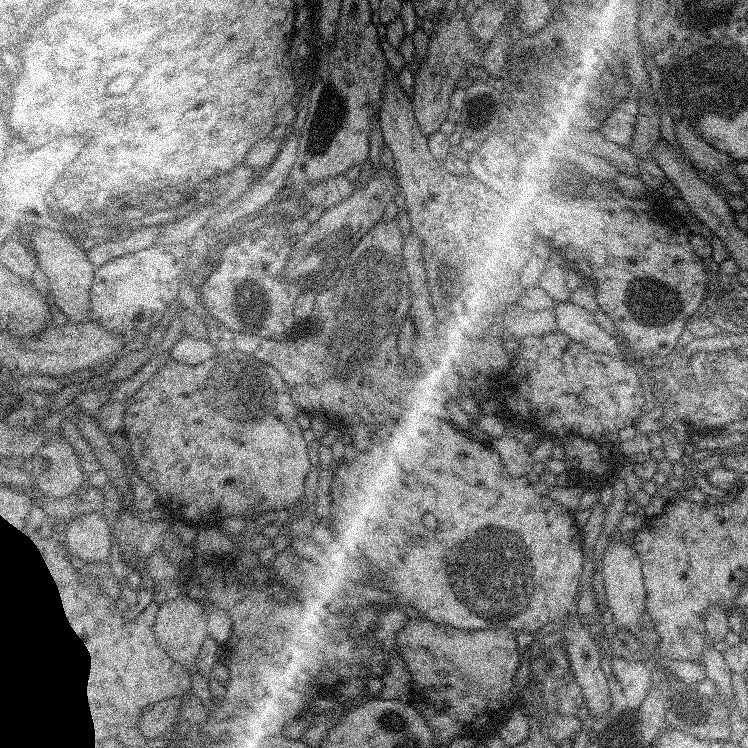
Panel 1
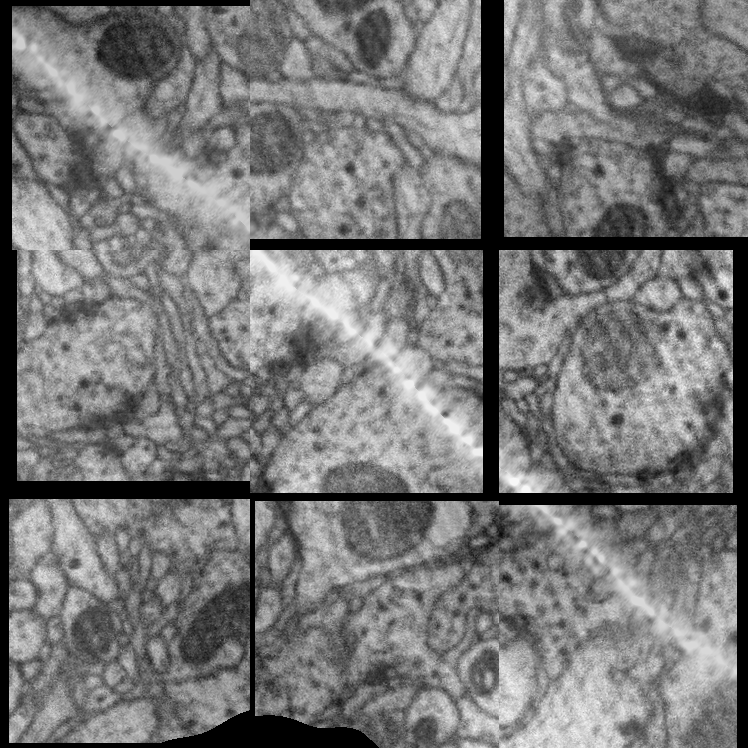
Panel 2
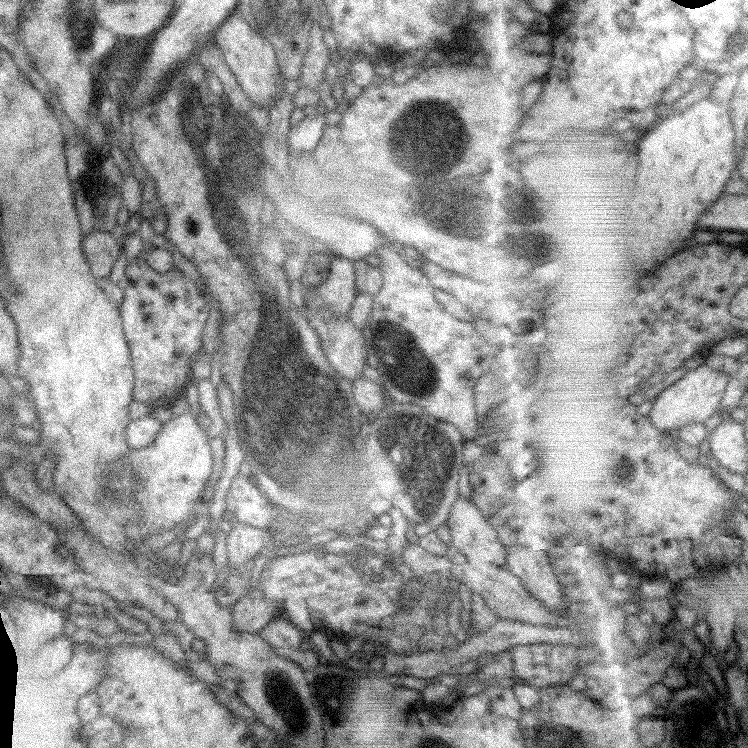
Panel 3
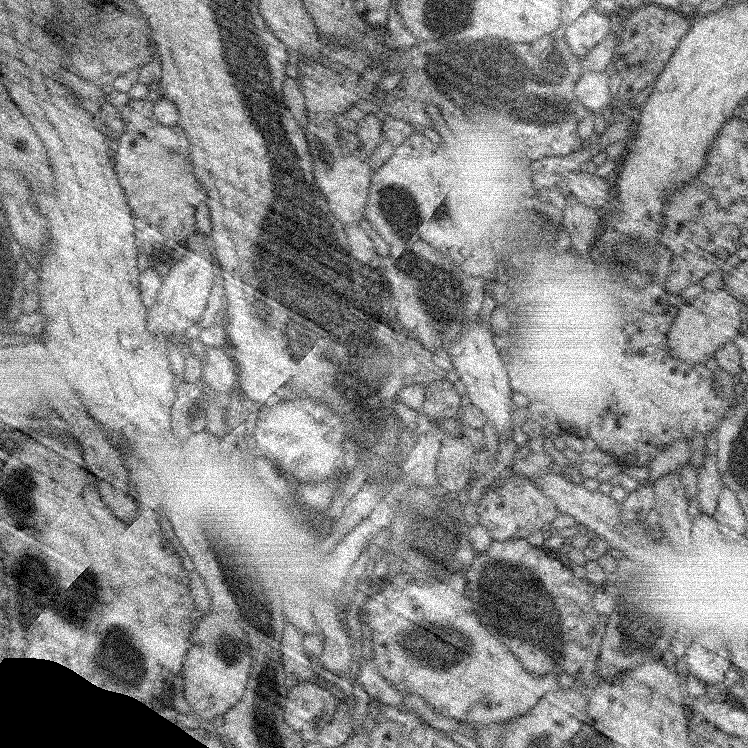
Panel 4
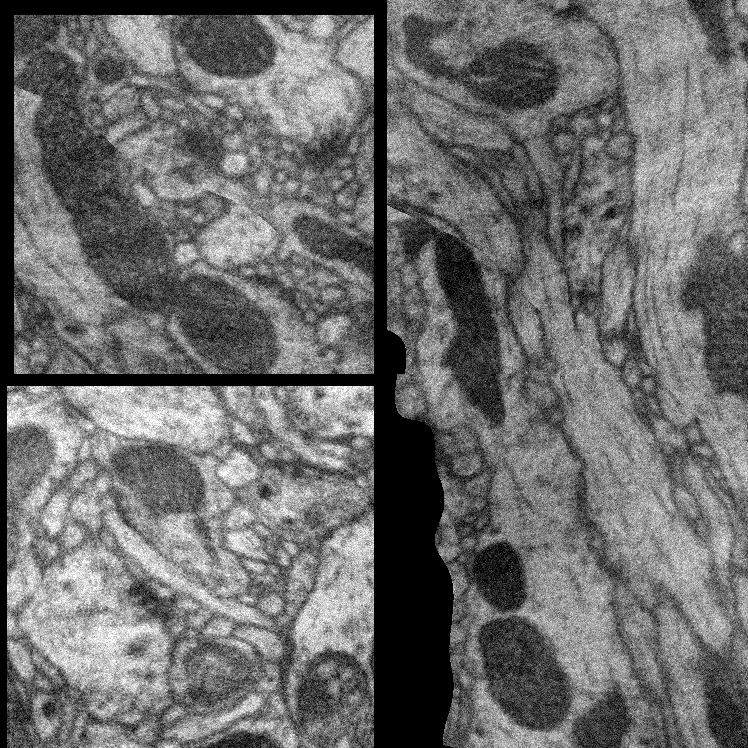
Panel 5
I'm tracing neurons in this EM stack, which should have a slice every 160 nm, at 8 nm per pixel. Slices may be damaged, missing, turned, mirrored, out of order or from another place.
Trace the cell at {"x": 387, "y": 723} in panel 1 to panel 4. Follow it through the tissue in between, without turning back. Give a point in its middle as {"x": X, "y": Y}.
{"x": 219, "y": 662}

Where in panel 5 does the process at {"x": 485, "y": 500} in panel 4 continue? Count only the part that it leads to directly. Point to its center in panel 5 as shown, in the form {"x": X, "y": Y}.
{"x": 249, "y": 235}

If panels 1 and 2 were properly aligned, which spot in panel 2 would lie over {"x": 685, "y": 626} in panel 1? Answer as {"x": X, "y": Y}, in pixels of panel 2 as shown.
{"x": 186, "y": 579}

